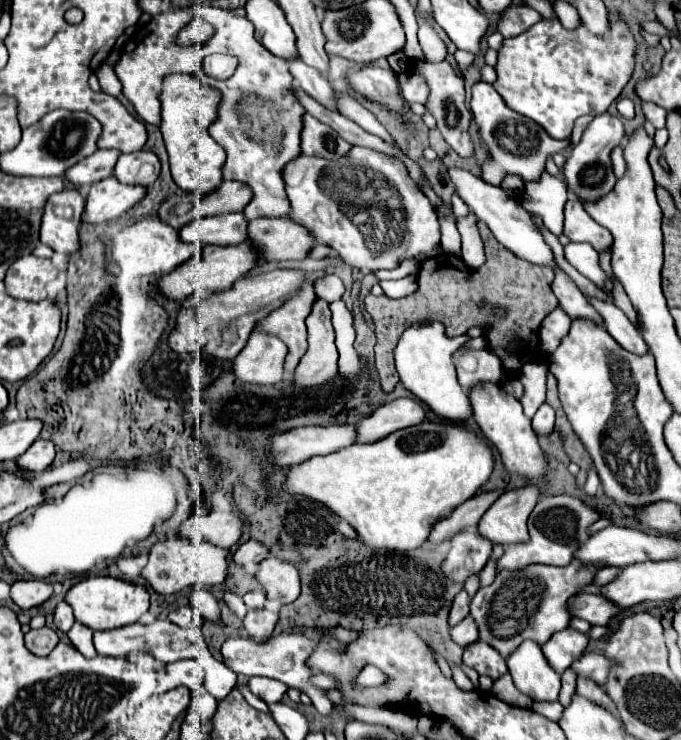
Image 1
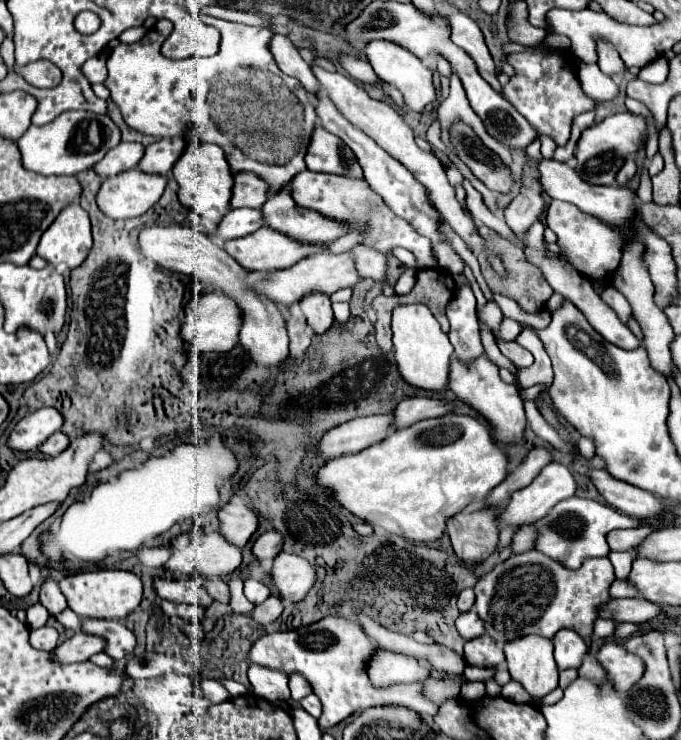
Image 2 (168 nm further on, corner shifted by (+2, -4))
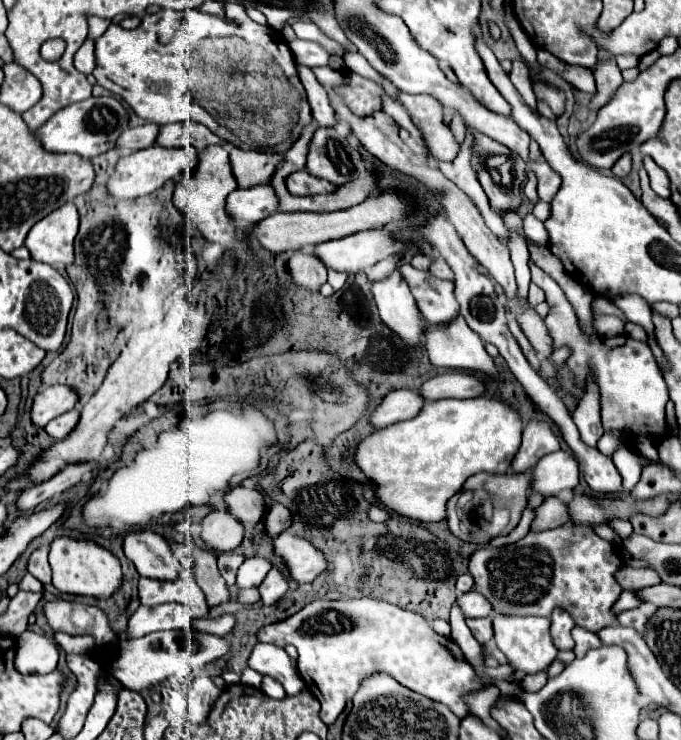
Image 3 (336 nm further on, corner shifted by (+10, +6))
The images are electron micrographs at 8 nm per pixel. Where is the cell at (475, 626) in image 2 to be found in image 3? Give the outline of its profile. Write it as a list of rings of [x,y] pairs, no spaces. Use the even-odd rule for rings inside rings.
[[[475,589],[459,595],[459,605],[461,605],[465,617],[489,617],[493,613],[491,603],[485,599],[485,595],[481,595]]]

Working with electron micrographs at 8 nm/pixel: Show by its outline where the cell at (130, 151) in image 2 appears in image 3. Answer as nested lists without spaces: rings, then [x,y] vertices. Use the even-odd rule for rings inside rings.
[[[155,123],[129,127],[129,129],[125,129],[125,133],[121,133],[117,147],[125,153],[145,149],[157,141],[157,133],[159,133],[159,125],[155,125]]]

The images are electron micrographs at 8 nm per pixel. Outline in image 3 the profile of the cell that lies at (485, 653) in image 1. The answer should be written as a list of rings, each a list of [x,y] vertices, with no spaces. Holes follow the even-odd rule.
[[[477,617],[477,619],[467,619],[467,627],[471,629],[473,637],[481,643],[487,645],[493,639],[493,627],[491,627],[491,617]]]

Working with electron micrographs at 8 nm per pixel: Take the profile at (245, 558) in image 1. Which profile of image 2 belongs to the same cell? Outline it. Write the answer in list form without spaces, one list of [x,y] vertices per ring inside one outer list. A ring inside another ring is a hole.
[[[269,531],[269,533],[263,533],[261,537],[255,539],[253,543],[253,555],[255,559],[259,561],[267,561],[267,559],[275,559],[275,555],[281,551],[281,533],[275,533],[275,531]]]

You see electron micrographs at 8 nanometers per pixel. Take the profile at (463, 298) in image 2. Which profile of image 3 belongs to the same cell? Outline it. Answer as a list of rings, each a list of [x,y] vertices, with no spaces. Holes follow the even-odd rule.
[[[405,263],[399,267],[401,275],[409,283],[409,289],[421,309],[421,315],[429,323],[449,323],[459,315],[457,301],[453,295],[453,283],[437,279],[429,271],[419,271],[413,265]]]

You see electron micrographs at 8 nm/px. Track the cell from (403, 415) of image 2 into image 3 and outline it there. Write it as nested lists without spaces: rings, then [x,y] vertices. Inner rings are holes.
[[[451,371],[445,375],[437,375],[423,383],[421,395],[425,399],[471,399],[479,397],[485,391],[485,383],[469,371]]]

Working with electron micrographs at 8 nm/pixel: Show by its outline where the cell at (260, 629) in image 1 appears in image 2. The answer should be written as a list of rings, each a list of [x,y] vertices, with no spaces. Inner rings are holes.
[[[269,597],[261,605],[255,605],[251,611],[251,619],[259,625],[269,625],[273,623],[283,611],[283,603],[279,597]]]

